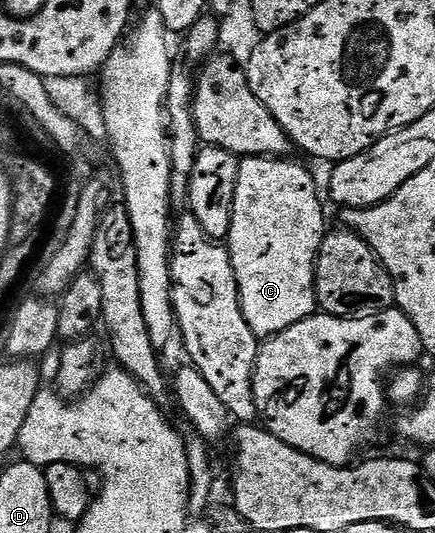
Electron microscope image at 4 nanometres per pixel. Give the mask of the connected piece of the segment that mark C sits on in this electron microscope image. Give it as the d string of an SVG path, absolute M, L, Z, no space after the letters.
M240 159L236 174L232 220L226 246L238 281L238 293L246 325L257 337L277 335L290 325L308 319L317 310L316 254L326 234L324 207L316 196L316 183L300 163L287 159Z

